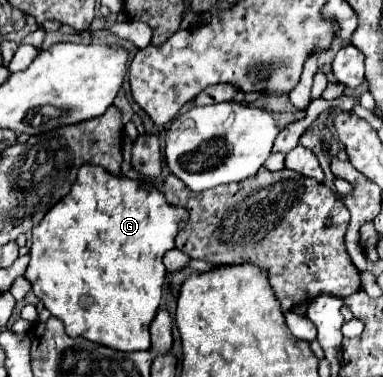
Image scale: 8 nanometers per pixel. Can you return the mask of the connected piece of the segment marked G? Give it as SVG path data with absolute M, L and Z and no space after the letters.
M84 165L70 193L32 229L30 263L24 279L32 283L32 293L44 303L52 317L64 323L70 337L84 337L118 351L148 351L148 329L158 311L164 287L162 257L174 249L178 225L186 221L186 217L186 209L172 207L156 187L146 189L144 185L142 189L140 181L114 177L102 167Z

